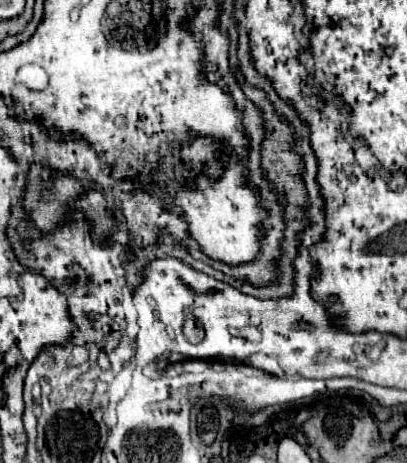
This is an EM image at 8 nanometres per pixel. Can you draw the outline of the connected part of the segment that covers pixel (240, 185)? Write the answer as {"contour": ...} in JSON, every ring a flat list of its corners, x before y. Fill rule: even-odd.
{"contour":[[223,161,225,163,225,175,221,181,205,181,203,187,203,205,207,207,193,207,193,203,185,201,185,213,187,223,191,225,193,237,201,243,201,251,215,261,225,261,229,265,239,265,243,261,251,261,259,251,259,225,263,221,263,209,257,205,257,195,245,187,245,175,243,175,243,163,237,161]]}

